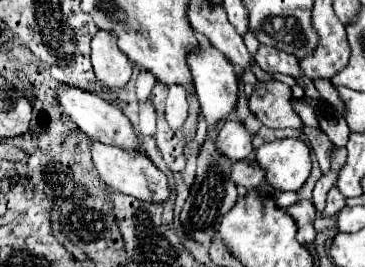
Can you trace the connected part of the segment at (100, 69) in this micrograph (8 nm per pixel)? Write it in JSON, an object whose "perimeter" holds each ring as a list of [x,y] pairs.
{"perimeter":[[[97,31],[91,41],[91,63],[95,77],[107,89],[121,89],[131,79],[131,63],[119,51],[117,39],[105,31]]]}

